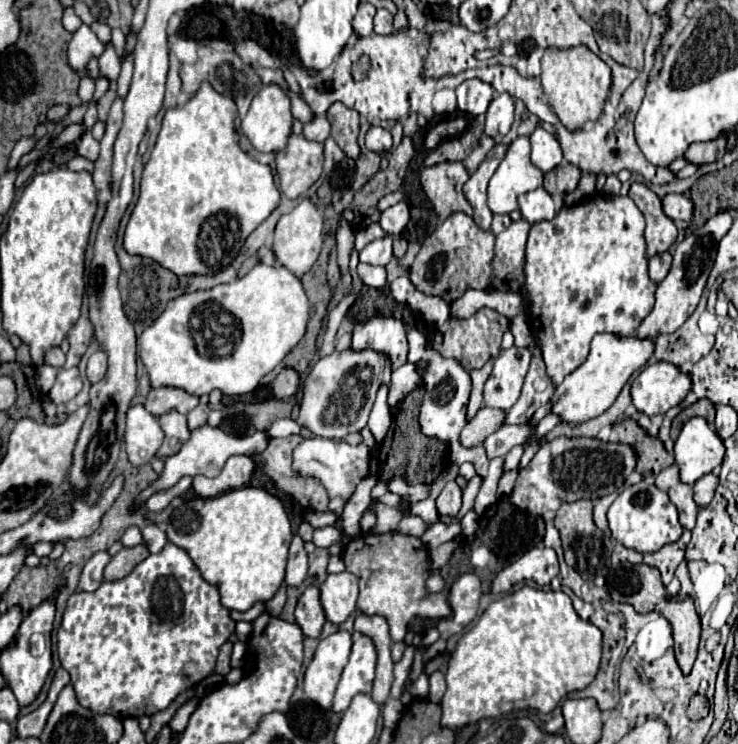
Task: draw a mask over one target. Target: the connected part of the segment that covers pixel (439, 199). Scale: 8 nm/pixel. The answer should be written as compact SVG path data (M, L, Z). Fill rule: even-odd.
M439 163L419 171L421 187L431 199L440 222L455 211L469 211L469 203L463 195L467 179L469 175L463 163Z

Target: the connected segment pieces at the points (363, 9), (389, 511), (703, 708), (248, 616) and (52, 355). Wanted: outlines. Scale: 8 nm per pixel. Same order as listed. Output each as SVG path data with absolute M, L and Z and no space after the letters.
M361 1L359 9L357 9L357 15L353 19L355 35L359 35L359 37L373 35L373 17L375 17L375 7L371 3Z
M371 503L371 507L377 511L377 527L373 529L373 533L377 531L393 531L397 527L397 519L401 519L401 515L397 515L397 511L393 507L385 507L383 503Z
M698 693L694 694L687 708L687 715L691 720L700 720L708 715L710 703L707 698Z
M258 602L245 612L230 611L231 618L238 621L254 621L265 610L265 604Z
M59 347L49 349L49 351L45 353L45 363L47 363L47 365L53 365L53 367L57 367L57 369L61 369L61 367L65 365L65 355L63 355L63 351L61 351Z

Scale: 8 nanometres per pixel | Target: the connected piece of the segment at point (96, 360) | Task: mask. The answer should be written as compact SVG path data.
M97 351L97 353L93 353L91 357L89 357L89 363L87 363L87 379L91 381L91 383L97 383L97 381L101 381L103 377L105 377L105 373L107 373L107 355L103 353L103 351Z

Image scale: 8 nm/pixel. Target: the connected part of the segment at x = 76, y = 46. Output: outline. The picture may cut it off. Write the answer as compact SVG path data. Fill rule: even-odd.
M81 25L69 41L69 65L75 71L83 71L87 61L91 57L101 57L103 51L105 45L97 39L97 35L87 25Z

